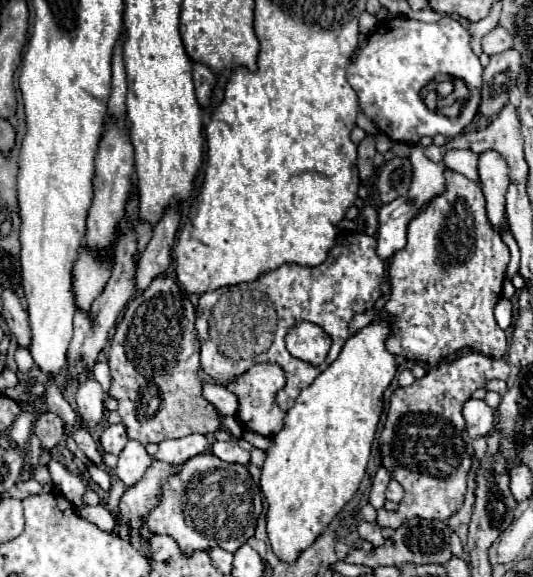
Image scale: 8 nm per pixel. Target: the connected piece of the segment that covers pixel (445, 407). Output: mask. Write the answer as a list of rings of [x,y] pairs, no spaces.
[[[469,351],[453,361],[445,361],[429,369],[425,377],[415,379],[411,387],[393,391],[385,427],[379,435],[383,467],[401,483],[405,495],[396,511],[377,511],[379,527],[397,529],[411,517],[447,521],[463,507],[467,491],[467,473],[473,463],[471,437],[465,431],[461,409],[471,393],[485,387],[491,379],[507,379],[509,365],[505,359],[493,359],[477,351]]]

